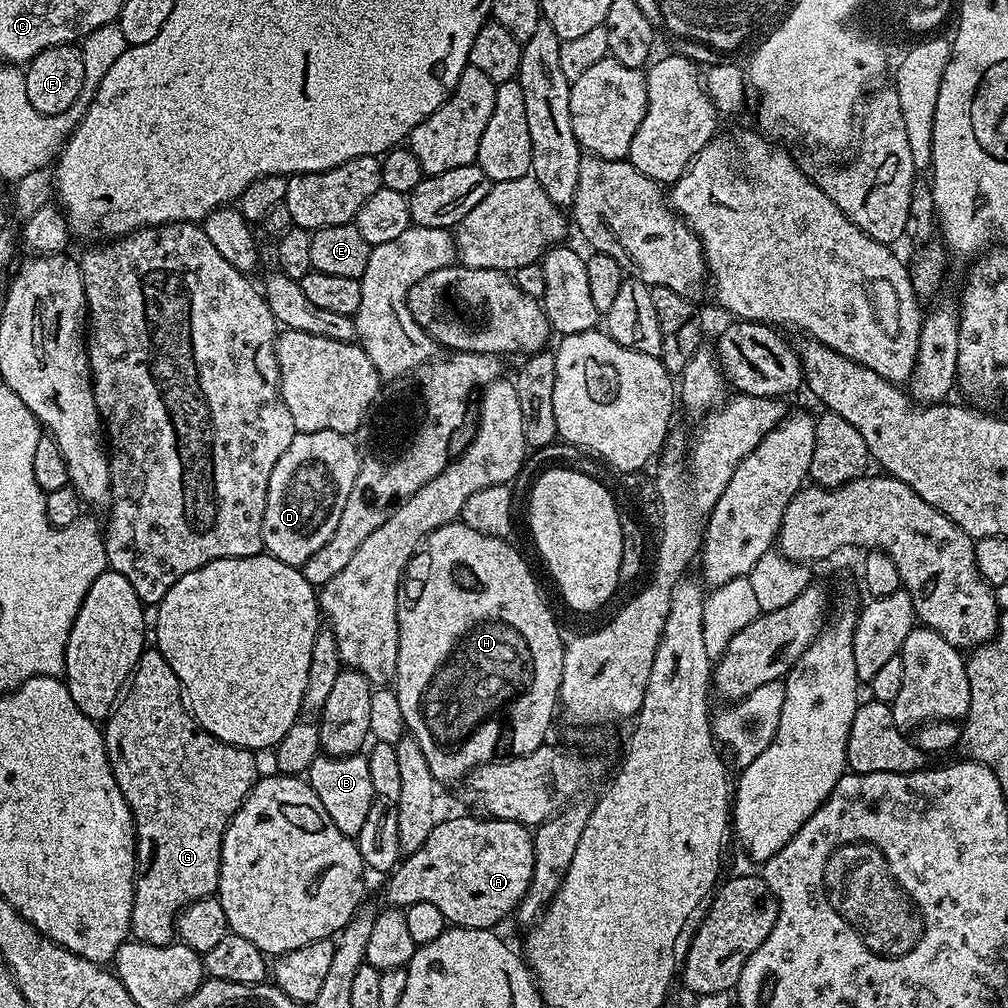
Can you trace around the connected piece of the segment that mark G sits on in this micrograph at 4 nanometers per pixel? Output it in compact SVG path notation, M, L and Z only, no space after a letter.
M155 646L145 647L144 652L138 658L132 675L120 697L116 702L107 720L103 721L102 731L104 745L110 762L110 770L118 782L118 790L122 790L122 798L126 798L126 806L132 811L132 826L136 830L136 883L132 885L132 913L130 933L133 941L149 944L150 946L166 946L177 939L176 918L186 906L190 906L195 900L201 900L216 892L220 881L220 855L222 854L222 838L226 834L226 826L234 818L236 811L242 806L242 802L250 794L250 790L256 785L258 771L256 772L256 760L247 748L230 746L214 734L210 734L200 726L188 710L186 697L181 689L174 670L170 670L170 662L159 652Z

